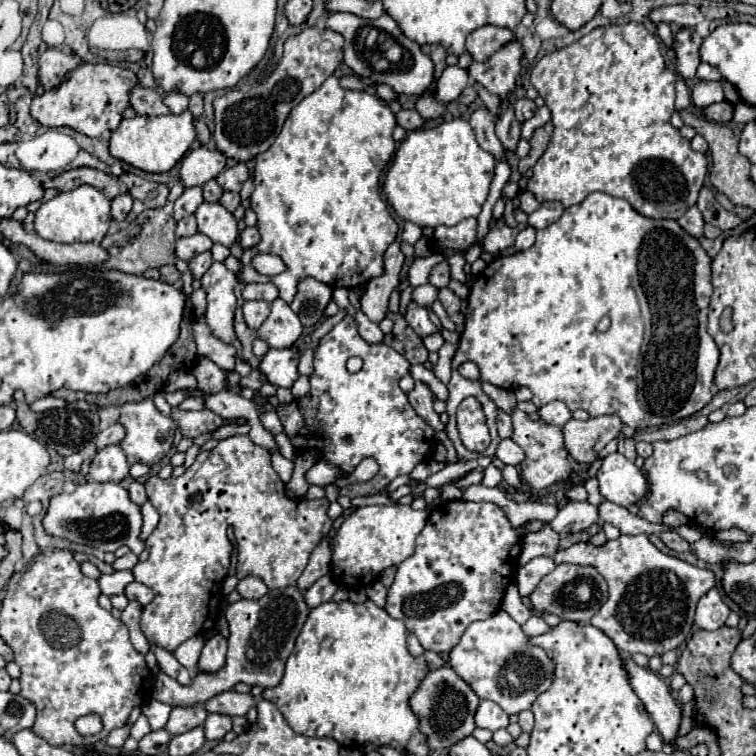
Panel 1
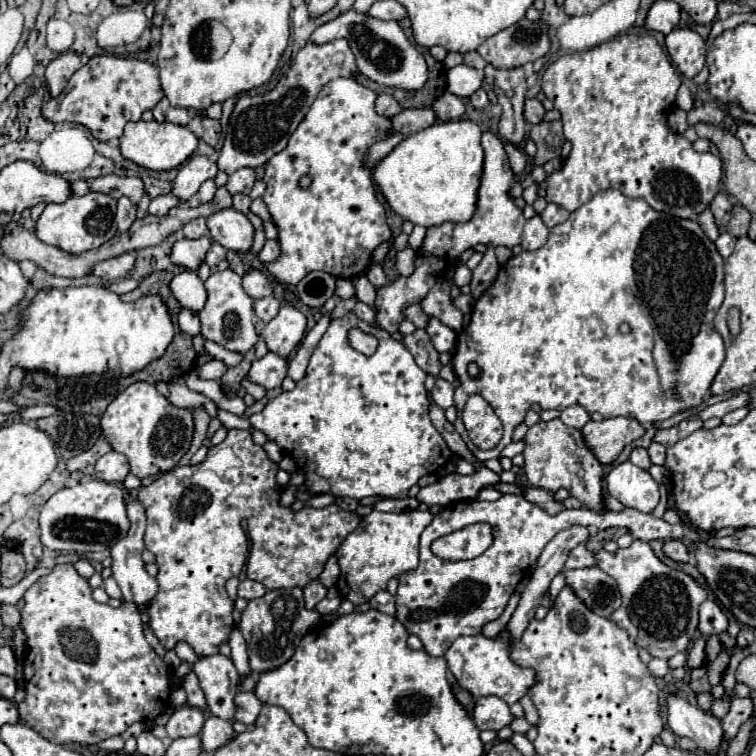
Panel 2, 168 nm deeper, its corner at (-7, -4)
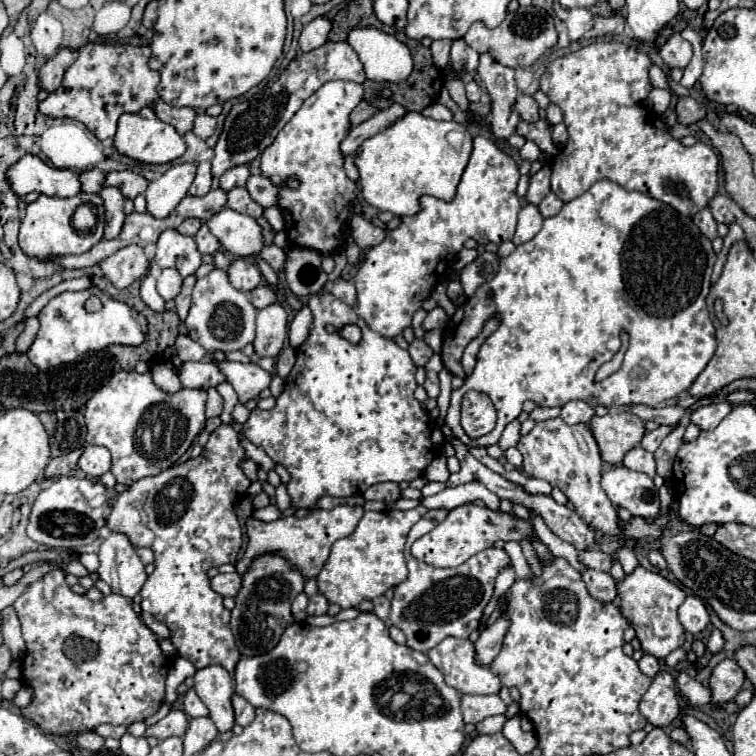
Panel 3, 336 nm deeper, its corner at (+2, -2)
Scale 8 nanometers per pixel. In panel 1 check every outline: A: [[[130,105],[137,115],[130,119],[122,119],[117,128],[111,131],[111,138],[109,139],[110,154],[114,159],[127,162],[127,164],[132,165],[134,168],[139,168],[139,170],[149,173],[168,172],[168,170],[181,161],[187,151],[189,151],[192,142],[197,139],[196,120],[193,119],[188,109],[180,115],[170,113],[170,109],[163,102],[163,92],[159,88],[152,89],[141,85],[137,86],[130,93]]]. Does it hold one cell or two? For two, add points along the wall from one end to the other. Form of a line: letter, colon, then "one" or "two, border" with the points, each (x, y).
A: two, border (169, 113), (153, 115), (137, 115)

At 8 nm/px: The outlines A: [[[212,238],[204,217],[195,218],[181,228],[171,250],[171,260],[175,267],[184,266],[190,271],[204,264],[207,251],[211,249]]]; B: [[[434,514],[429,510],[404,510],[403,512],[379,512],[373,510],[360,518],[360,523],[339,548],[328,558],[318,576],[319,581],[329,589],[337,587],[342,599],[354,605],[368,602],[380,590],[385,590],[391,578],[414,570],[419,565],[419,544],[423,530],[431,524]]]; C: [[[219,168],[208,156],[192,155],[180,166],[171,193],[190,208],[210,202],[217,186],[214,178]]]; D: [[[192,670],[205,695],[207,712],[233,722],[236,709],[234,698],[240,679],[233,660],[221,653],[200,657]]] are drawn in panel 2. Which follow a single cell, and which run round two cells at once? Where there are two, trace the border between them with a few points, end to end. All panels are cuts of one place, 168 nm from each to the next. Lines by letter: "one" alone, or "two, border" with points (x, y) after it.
A: two, border (178, 236), (195, 238), (206, 235), (209, 237)
B: two, border (336, 554), (339, 566), (339, 574), (335, 582), (336, 586)
C: two, border (213, 179), (207, 179), (196, 192), (184, 201)
D: one

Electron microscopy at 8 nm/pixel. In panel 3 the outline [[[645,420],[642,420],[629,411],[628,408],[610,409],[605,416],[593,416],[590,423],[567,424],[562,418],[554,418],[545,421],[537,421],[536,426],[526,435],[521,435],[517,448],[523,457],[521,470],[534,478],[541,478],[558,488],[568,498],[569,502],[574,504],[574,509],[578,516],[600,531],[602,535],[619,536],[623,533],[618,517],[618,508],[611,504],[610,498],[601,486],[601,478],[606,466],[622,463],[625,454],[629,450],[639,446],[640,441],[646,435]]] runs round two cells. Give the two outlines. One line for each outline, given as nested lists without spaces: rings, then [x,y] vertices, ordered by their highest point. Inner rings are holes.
[[[628,408],[610,409],[605,416],[593,416],[590,429],[604,465],[611,466],[622,463],[629,450],[639,446],[646,435],[645,420],[629,411]]]
[[[559,417],[537,421],[530,432],[521,435],[517,448],[523,457],[521,470],[561,490],[586,524],[596,528],[602,535],[619,536],[623,533],[618,508],[611,504],[601,486],[605,465],[589,423],[570,425]]]

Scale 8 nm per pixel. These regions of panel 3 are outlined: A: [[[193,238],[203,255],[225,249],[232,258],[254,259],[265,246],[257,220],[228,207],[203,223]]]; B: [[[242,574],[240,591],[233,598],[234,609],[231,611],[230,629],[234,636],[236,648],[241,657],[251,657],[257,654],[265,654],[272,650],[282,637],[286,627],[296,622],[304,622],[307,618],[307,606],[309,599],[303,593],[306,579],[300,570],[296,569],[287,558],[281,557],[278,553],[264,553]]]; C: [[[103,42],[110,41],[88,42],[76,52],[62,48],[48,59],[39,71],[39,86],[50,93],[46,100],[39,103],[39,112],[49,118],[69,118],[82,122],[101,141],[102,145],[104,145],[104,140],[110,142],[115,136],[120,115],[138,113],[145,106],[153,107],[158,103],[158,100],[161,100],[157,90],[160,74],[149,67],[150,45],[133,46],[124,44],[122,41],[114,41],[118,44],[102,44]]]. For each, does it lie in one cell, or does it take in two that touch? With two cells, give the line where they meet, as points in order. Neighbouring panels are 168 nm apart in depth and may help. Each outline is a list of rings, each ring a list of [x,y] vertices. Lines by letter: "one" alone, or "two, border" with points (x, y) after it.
A: two, border (205, 222), (213, 235), (221, 248)
B: two, border (302, 593), (292, 601), (290, 607), (291, 615), (295, 620)
C: two, border (76, 52), (73, 62), (63, 74), (61, 83), (50, 93)

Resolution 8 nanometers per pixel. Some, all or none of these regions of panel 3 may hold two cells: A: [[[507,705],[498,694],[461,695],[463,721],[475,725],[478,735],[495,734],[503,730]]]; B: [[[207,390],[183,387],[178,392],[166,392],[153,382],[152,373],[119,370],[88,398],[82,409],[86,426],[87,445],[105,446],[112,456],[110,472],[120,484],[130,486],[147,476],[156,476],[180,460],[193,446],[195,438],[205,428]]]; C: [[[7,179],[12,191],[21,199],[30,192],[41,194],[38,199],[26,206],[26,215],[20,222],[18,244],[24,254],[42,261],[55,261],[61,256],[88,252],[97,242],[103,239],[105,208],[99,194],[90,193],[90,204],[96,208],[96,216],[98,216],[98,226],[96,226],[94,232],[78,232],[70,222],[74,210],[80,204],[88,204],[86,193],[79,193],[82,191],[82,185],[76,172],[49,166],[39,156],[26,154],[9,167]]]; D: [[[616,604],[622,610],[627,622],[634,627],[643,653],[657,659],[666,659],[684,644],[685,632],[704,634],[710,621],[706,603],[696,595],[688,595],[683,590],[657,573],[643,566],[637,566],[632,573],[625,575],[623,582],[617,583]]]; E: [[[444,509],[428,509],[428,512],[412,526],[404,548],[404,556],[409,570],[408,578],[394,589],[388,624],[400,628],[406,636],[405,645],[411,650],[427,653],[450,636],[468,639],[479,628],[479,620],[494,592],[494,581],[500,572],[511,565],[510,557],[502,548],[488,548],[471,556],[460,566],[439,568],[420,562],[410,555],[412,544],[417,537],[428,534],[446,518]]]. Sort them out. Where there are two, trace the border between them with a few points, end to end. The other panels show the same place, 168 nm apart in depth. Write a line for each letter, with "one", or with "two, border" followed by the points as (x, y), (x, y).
A: two, border (504, 714), (490, 715), (474, 724)
B: one
C: two, border (79, 193), (68, 197), (41, 194)
D: two, border (687, 596), (677, 608), (676, 613), (679, 623), (685, 631)
E: one

